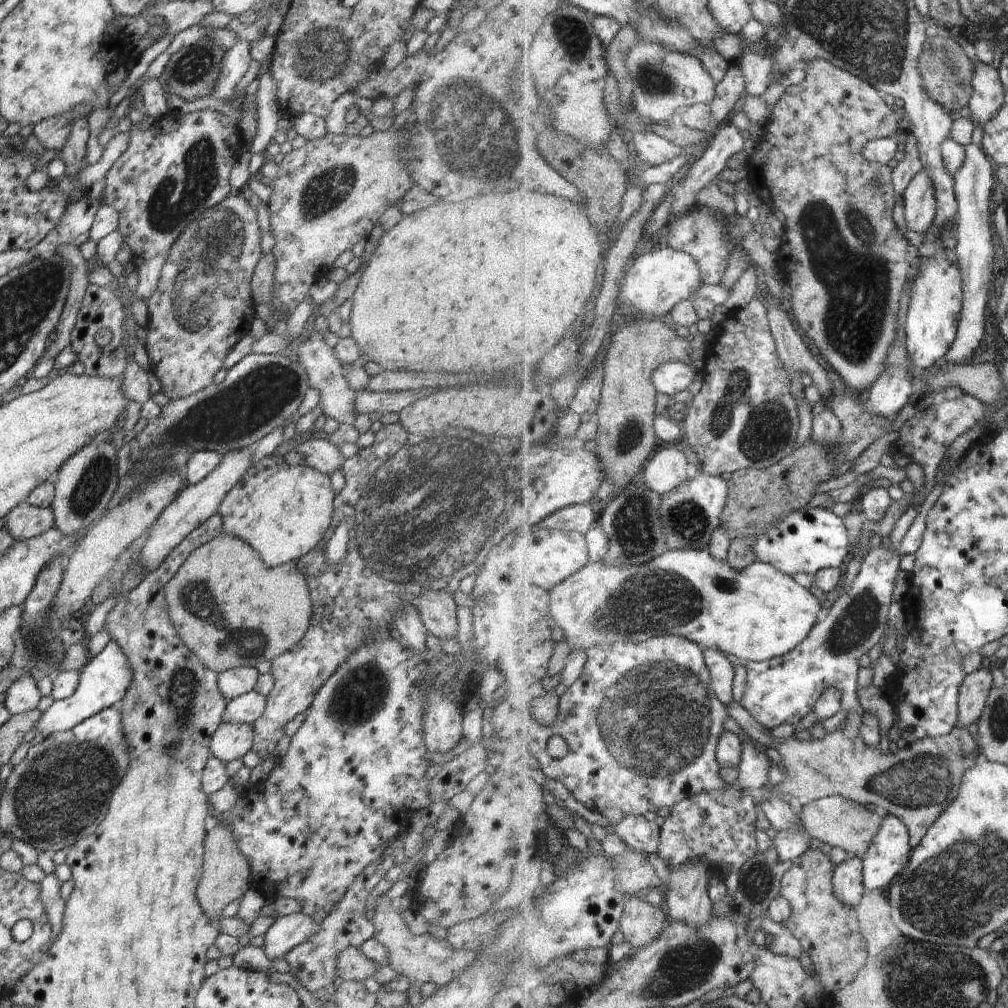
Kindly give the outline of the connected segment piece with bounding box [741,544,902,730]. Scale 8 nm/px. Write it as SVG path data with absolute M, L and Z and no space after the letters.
M881 544L864 559L859 574L823 618L813 635L787 656L770 661L748 661L748 685L741 704L766 729L782 724L797 725L809 713L814 713L818 700L830 688L843 691L843 709L860 711L864 708L858 698L860 660L884 640L888 628L888 612L894 602L896 580L900 574L900 552Z

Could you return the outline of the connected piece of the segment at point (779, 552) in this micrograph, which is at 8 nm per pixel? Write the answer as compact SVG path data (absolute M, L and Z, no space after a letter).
M804 507L787 515L764 534L757 535L754 551L758 561L772 564L778 571L794 577L800 573L817 575L827 567L844 568L852 555L853 546L845 518L828 508Z

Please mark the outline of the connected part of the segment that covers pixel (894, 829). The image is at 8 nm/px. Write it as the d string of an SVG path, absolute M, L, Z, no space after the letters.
M887 813L884 814L884 818L872 847L863 859L865 864L865 888L869 890L884 891L891 888L895 880L906 872L913 859L910 830L906 822L898 816Z

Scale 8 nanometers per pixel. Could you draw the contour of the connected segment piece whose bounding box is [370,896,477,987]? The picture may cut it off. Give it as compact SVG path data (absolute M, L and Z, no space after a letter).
M387 896L378 897L374 918L370 922L373 925L373 940L384 948L393 974L397 972L412 983L431 983L442 987L477 959L477 952L455 950L446 939L440 940L431 934L412 935L391 901Z

